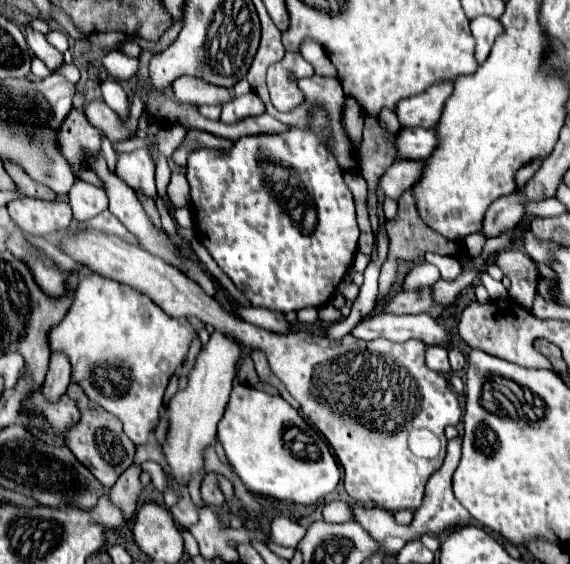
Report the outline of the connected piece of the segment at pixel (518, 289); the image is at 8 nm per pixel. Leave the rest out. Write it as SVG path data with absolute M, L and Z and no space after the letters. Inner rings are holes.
M507 248L507 250L497 250L493 256L493 262L511 280L509 296L517 300L523 308L531 308L537 292L537 270L531 258L521 250Z

